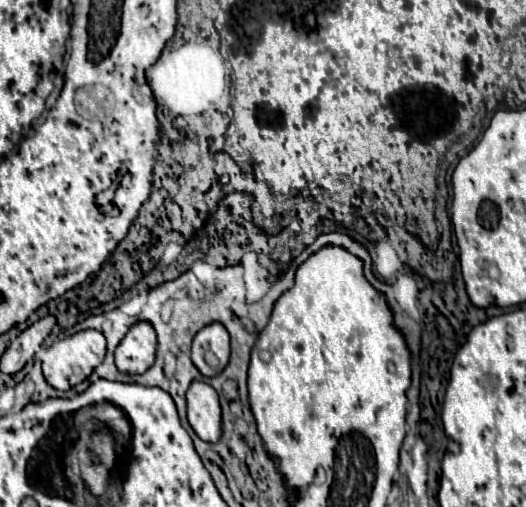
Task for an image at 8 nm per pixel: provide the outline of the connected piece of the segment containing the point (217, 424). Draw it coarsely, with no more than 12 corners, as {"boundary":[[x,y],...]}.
{"boundary":[[205,382],[187,390],[187,420],[205,442],[221,438],[217,392]]}

